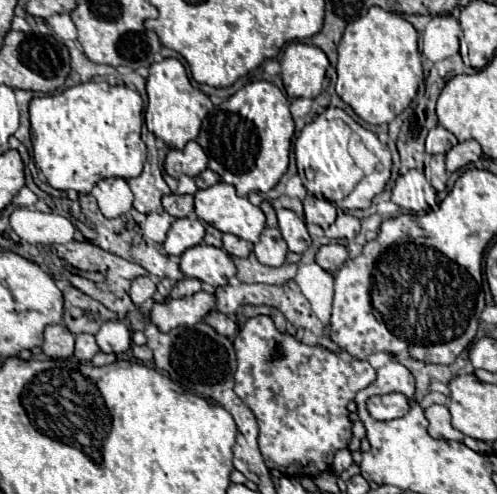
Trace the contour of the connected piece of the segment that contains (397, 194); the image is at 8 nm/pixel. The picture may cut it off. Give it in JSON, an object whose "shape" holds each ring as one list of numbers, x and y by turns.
{"shape":[[412,169,395,181,391,200,405,211,428,212,439,208,437,192,423,172]]}

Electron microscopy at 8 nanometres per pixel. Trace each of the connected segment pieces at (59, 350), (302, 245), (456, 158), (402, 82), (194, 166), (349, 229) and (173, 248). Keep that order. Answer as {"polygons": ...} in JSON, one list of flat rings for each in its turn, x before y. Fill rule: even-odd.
{"polygons":[[[63,324,45,328,43,352,49,358,69,358,73,354,73,348,75,348,75,336]],[[281,208,277,210,279,230,289,246,289,252,305,252,311,246,311,236,307,232,307,226,303,218,299,218,293,210]],[[465,140,465,142,459,142,457,146,453,146,449,152,447,152,447,170,449,172,455,172,471,162,477,162,481,158,481,146,477,140]],[[377,6,345,28,337,55,337,94,369,124,389,124,409,106,419,84,424,83,417,30,405,18]],[[187,142,181,150,169,150,165,158,165,170,169,176,179,178,181,174,197,176,201,170,207,168,207,154,197,142]],[[339,210,335,224,325,230,325,236,327,238,337,238,337,240,339,238,351,240,351,238,355,238,355,234,359,230,361,230,361,220,355,218,355,216,351,216,351,214,347,214,347,212,343,212,343,210]],[[179,218,171,224,167,238,163,242,163,248,167,254,181,256,187,248,201,244,203,236,205,236,205,228,201,222,191,218]]]}

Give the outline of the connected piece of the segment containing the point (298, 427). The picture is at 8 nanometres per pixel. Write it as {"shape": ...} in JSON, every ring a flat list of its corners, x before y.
{"shape":[[269,316,249,318,233,344,237,352,235,394,247,402,259,422,259,450,265,458,265,464,287,476,317,476,321,472,329,472,335,452,347,448,351,440,353,420,349,418,347,404,359,390,373,382,373,366,365,360,333,354,321,346,301,344,287,332,279,332]]}

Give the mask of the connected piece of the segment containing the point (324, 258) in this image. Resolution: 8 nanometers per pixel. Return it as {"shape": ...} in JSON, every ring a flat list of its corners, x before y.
{"shape":[[331,242,331,244,325,244,319,248,317,252,317,258,315,262,319,266,325,266,327,270,333,270,333,268,339,268,349,256,349,248,339,244,339,242]]}

